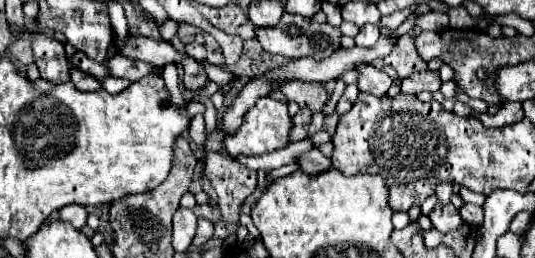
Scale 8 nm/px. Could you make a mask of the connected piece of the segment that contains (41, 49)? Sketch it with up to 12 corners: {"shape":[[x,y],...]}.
{"shape":[[30,32],[42,80],[70,80],[64,46],[48,34]]}

